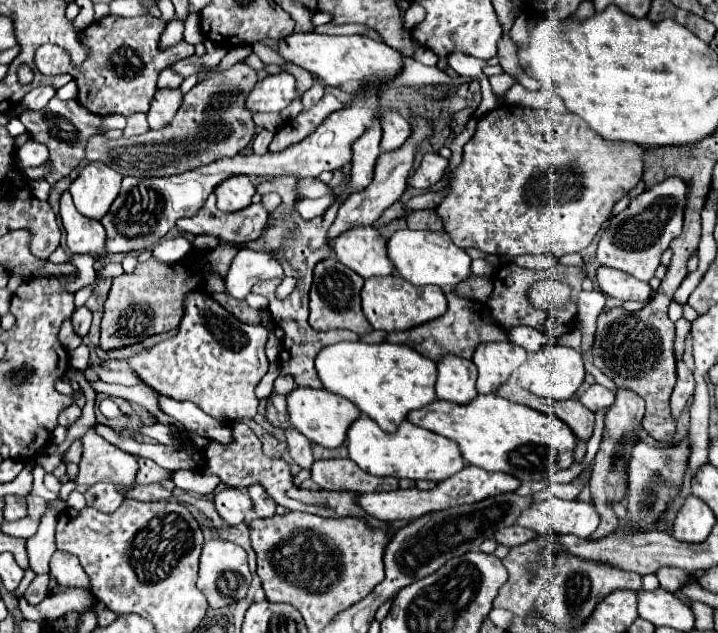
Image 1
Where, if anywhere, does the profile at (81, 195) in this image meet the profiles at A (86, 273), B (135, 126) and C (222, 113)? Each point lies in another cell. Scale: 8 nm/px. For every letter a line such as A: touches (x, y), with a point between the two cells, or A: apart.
A: apart
B: apart
C: touches (109, 166)

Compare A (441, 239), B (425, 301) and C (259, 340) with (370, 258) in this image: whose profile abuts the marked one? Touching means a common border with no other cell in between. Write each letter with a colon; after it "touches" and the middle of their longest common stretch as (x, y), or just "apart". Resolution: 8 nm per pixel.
A: touches (388, 257)
B: touches (379, 275)
C: apart

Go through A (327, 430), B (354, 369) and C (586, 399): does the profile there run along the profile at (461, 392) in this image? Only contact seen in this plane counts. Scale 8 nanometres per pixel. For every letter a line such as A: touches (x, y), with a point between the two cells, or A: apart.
A: apart
B: touches (435, 380)
C: apart

